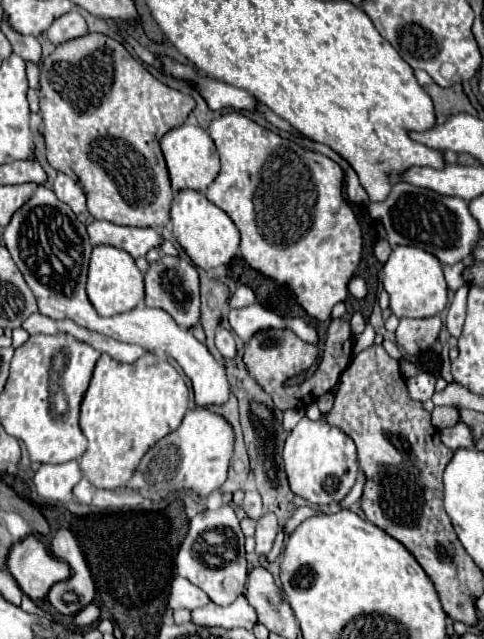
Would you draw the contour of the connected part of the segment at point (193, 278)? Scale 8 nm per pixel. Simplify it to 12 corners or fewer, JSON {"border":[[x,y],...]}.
{"border":[[163,255],[145,271],[145,305],[199,323],[199,275]]}

